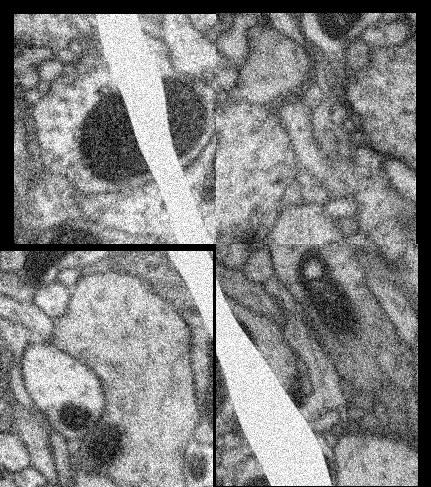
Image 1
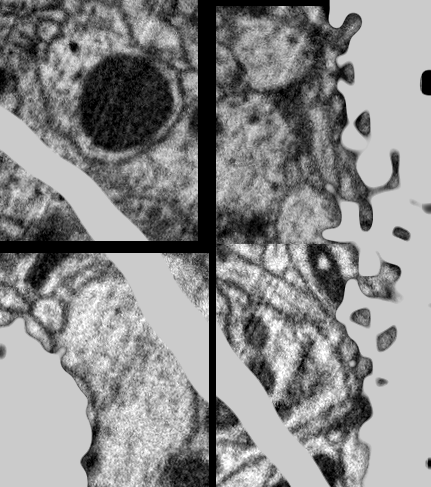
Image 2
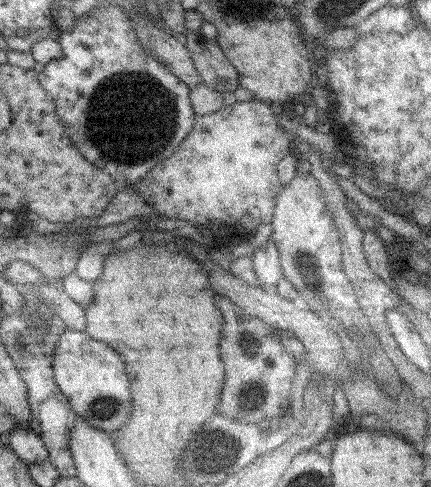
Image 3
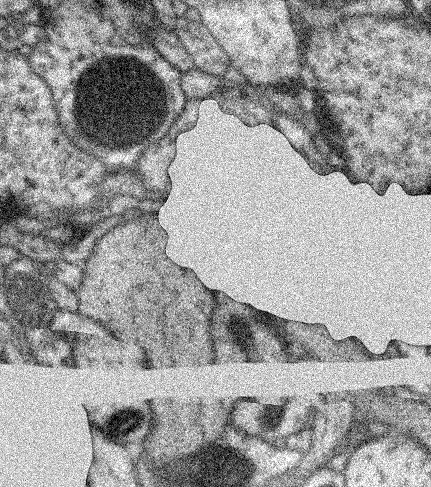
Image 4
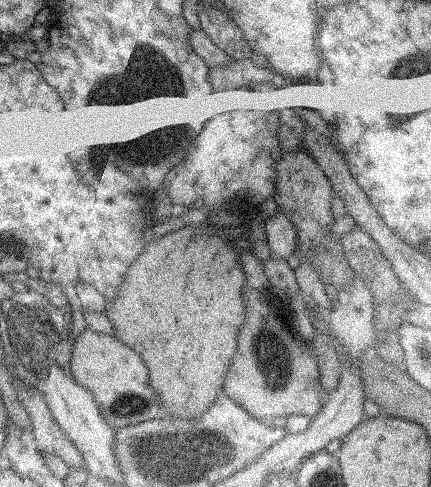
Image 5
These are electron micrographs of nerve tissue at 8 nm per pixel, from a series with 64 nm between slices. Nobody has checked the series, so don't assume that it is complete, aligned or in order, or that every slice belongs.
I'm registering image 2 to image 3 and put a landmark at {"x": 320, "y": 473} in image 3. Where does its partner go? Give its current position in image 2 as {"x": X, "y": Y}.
{"x": 330, "y": 460}

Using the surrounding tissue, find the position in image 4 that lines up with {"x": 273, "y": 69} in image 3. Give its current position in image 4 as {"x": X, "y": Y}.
{"x": 260, "y": 53}

